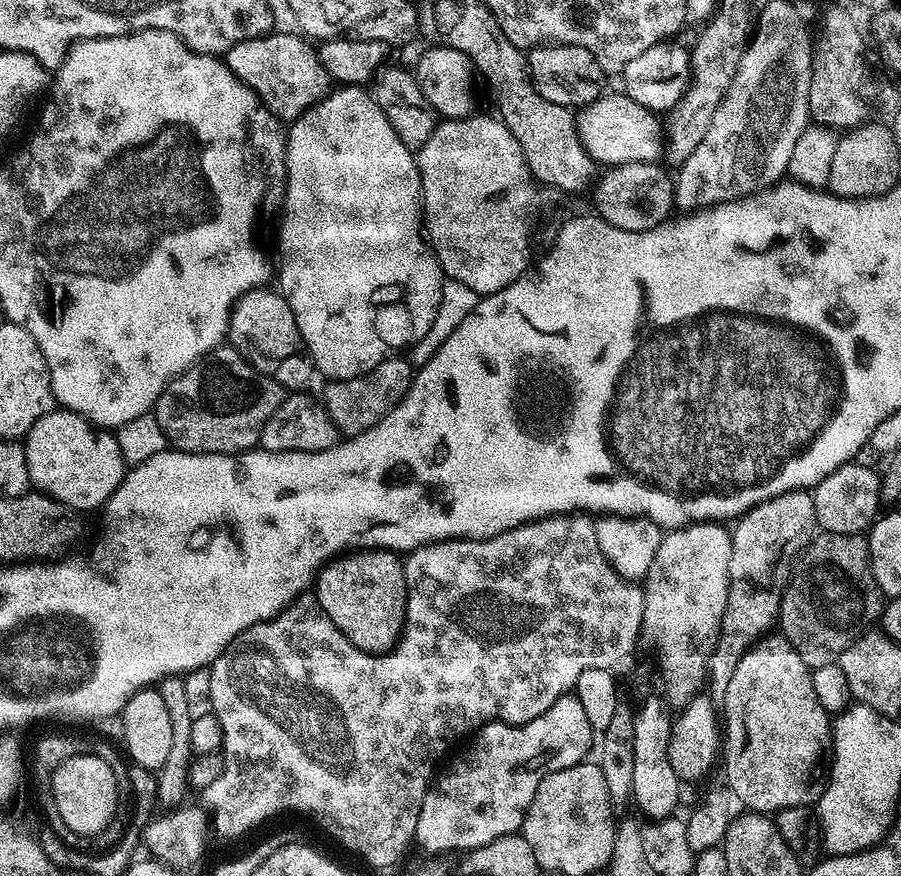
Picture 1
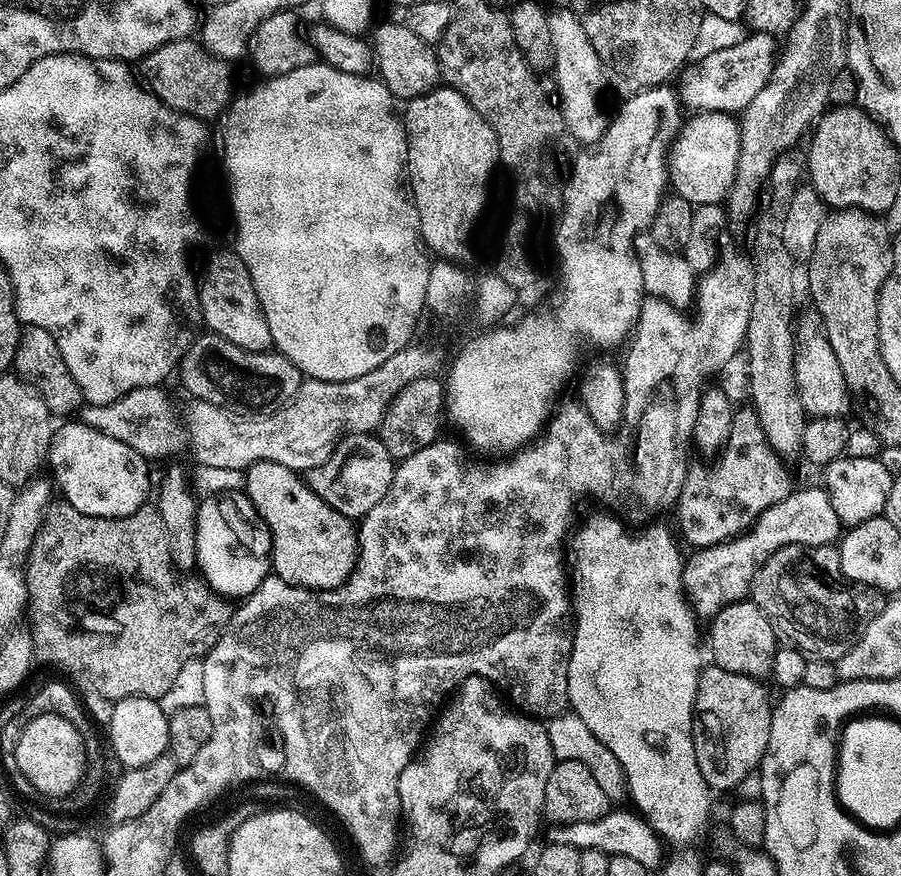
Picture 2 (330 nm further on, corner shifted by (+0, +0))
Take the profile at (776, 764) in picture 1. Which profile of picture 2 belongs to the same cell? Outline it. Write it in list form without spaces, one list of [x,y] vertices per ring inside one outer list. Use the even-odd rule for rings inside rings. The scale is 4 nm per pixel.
[[[745,598],[726,605],[717,616],[711,617],[710,624],[712,629],[708,632],[708,644],[716,659],[713,660],[715,667],[743,676],[771,677],[772,663],[775,662],[778,647],[778,633],[769,616],[753,600]]]

